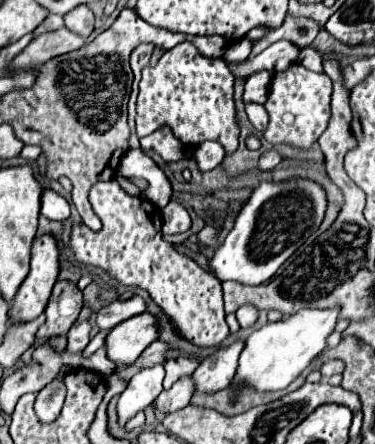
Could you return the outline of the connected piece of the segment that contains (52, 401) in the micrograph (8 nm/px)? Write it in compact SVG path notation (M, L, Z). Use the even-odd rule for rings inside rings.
M62 369L58 379L54 379L50 385L46 385L46 389L42 389L38 393L34 409L36 409L36 415L42 423L54 421L54 417L58 417L58 413L62 409L62 403L66 397L66 387L62 385L62 377L66 371L70 371L70 369Z

